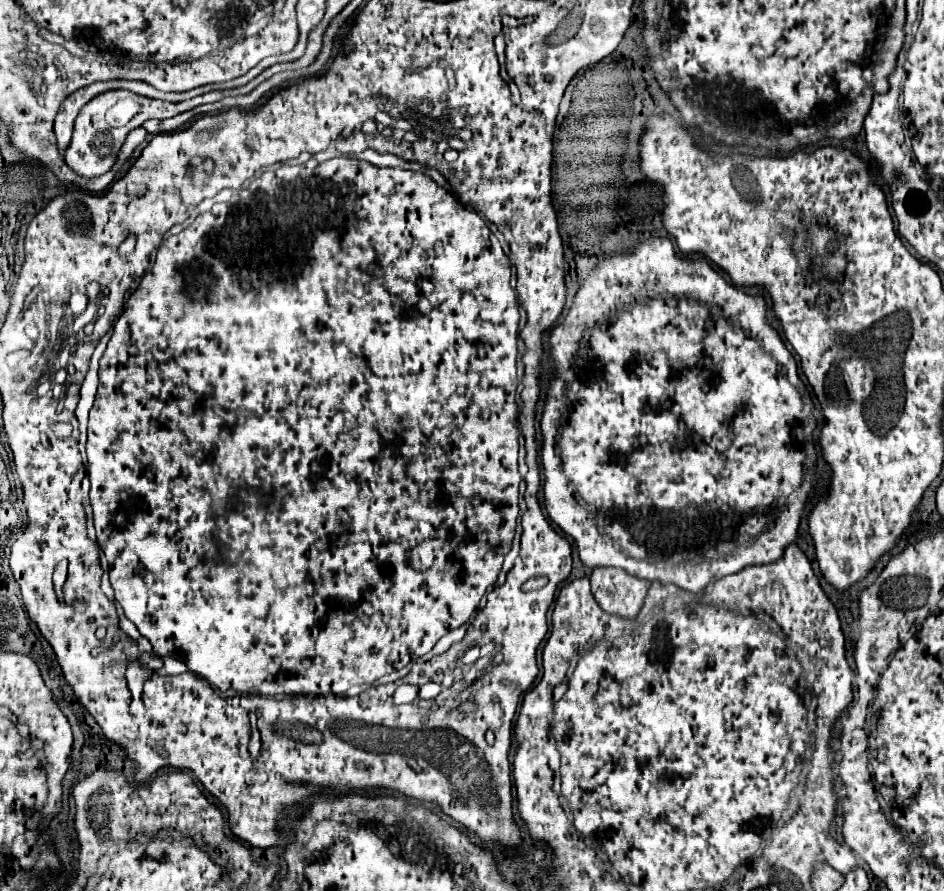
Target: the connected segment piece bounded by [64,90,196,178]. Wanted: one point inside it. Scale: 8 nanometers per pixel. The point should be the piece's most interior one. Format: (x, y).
(100, 130)

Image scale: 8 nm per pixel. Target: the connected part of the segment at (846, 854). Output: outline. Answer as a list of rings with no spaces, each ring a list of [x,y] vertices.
[[[832,836],[822,838],[822,854],[840,874],[852,870],[856,866],[856,854],[848,846],[840,846]]]

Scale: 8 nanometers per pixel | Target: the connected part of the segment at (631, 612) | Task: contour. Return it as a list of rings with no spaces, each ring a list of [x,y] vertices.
[[[596,568],[590,576],[590,582],[592,582],[592,594],[596,598],[596,602],[600,604],[600,608],[608,614],[616,614],[624,620],[634,620],[646,600],[646,594],[648,594],[648,588],[650,588],[650,582],[648,580],[642,580],[642,578],[636,578],[636,576],[630,576],[628,572],[620,570],[620,568]]]

